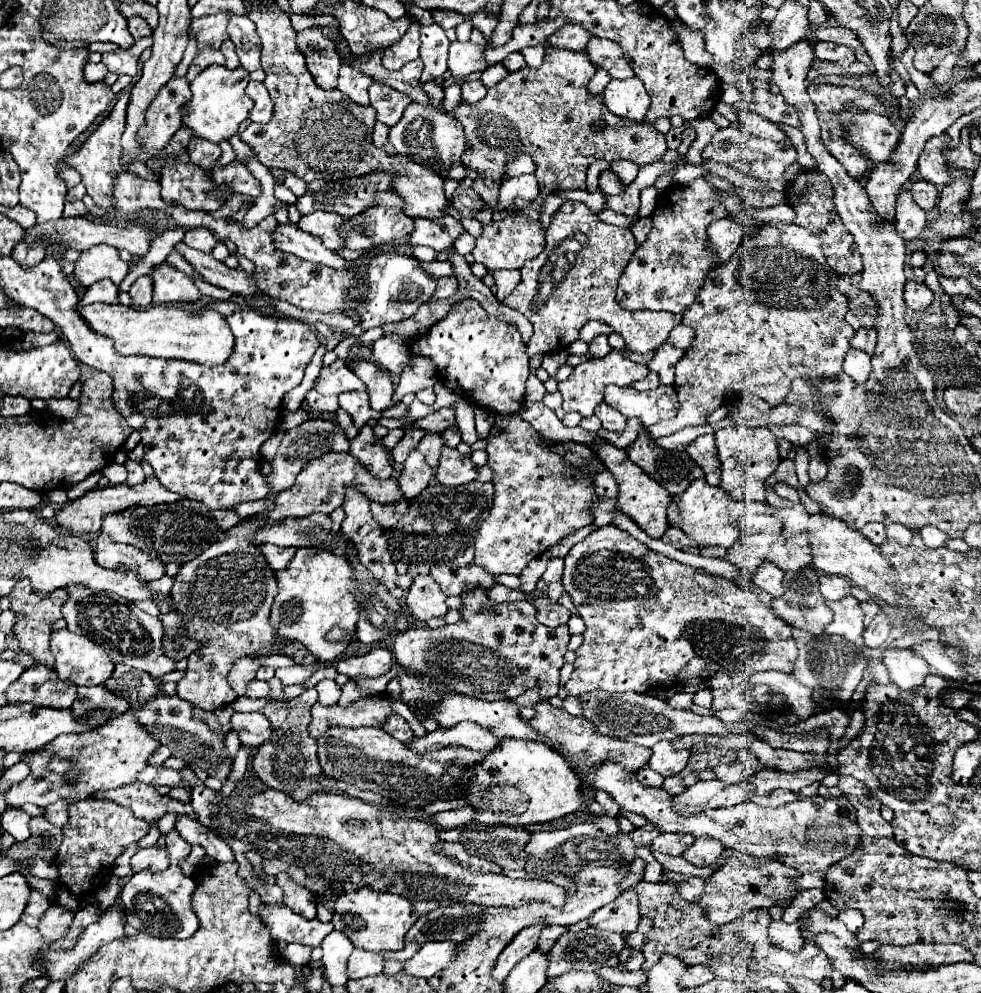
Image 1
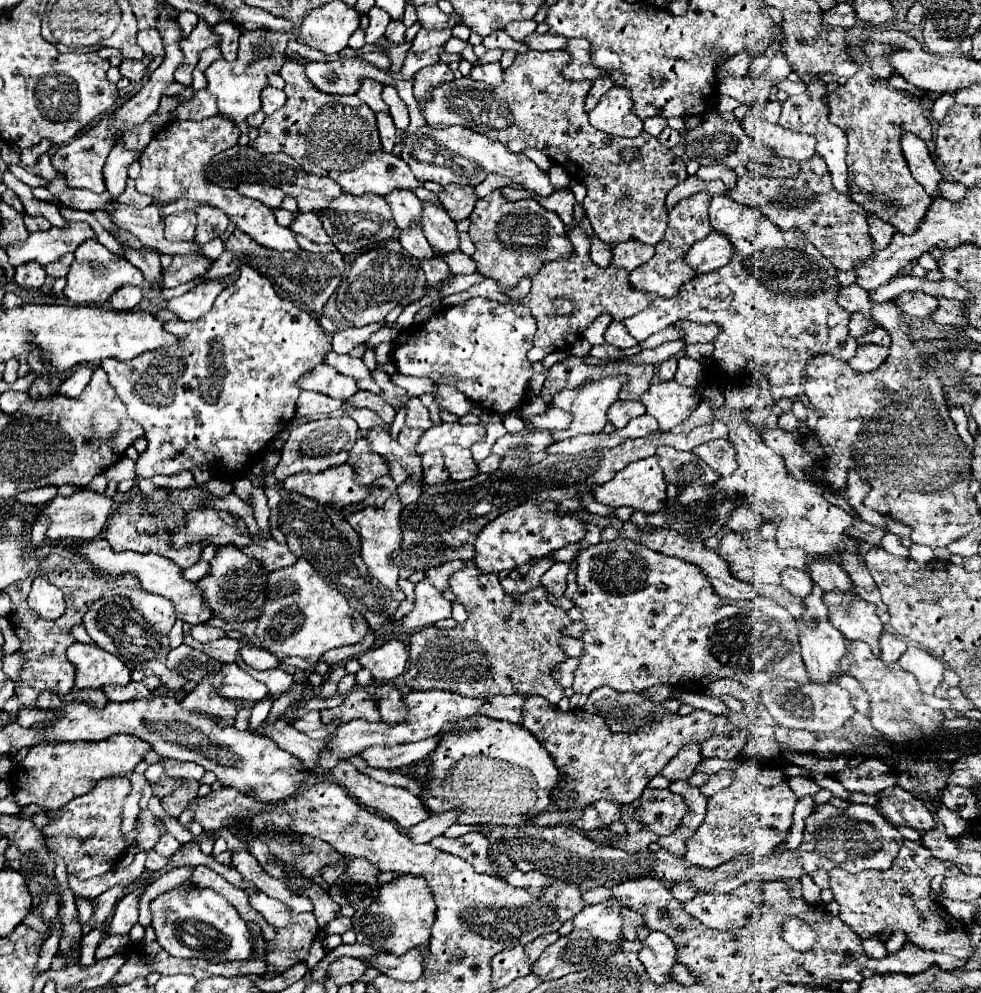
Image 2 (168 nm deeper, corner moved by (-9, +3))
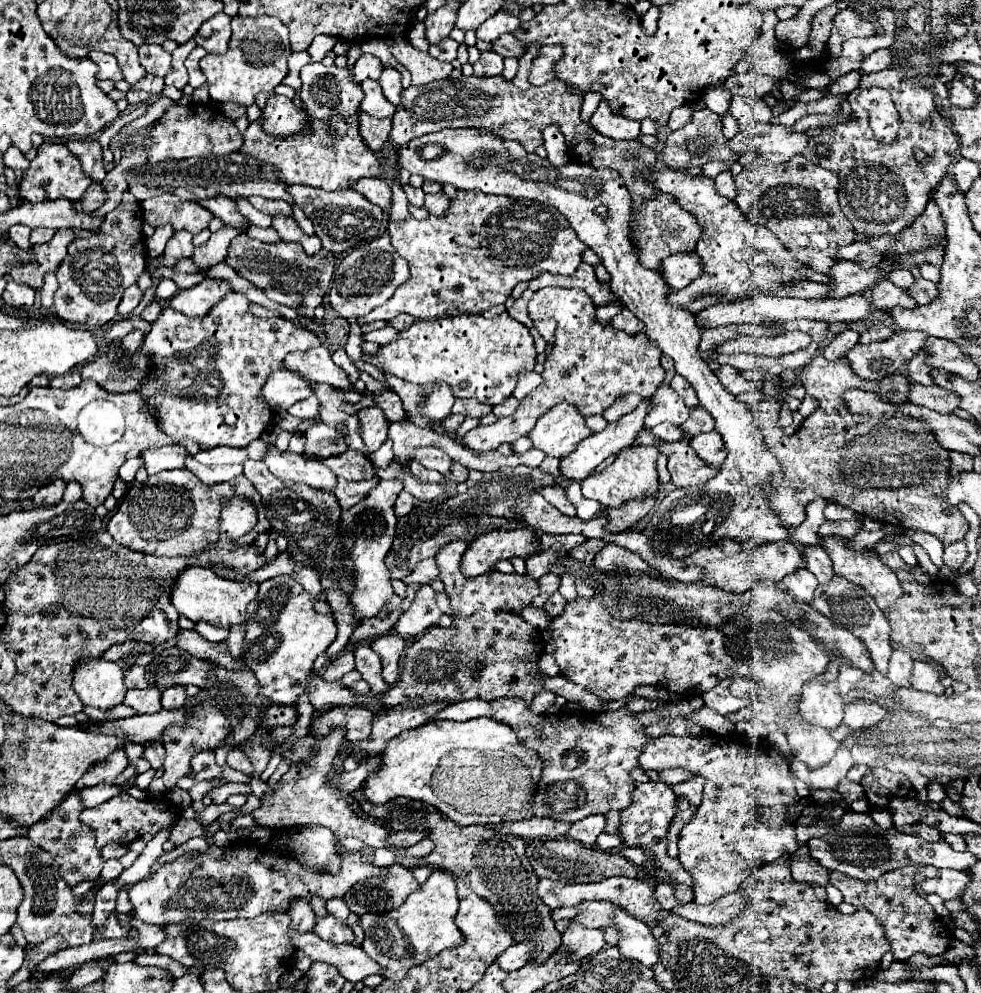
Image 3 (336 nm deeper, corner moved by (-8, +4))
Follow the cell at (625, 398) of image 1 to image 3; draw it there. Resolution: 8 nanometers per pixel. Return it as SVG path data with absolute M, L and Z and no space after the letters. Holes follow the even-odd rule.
M660 385L654 397L650 399L650 411L646 415L646 427L658 425L658 423L672 423L672 425L682 425L688 419L690 409L686 407L684 399L670 387L670 385Z

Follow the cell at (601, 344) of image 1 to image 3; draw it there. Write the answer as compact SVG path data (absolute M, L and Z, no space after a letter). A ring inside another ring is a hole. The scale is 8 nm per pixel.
M622 307L622 311L610 323L614 325L614 329L624 331L628 335L638 335L642 331L642 321L632 311L626 311L626 307Z

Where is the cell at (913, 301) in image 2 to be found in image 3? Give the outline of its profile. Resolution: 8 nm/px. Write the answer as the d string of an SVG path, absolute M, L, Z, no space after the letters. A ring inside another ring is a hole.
M882 279L880 283L876 283L872 287L872 299L870 303L878 309L894 309L894 307L906 307L906 309L912 309L914 305L918 305L906 289L900 289L896 287L892 281L888 279Z

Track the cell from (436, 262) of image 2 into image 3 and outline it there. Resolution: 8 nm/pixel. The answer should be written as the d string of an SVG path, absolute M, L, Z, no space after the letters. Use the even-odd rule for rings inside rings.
M460 191L458 199L450 203L450 211L444 219L430 215L424 221L414 217L404 223L388 223L394 249L408 261L410 279L396 289L396 293L382 305L370 311L366 317L358 319L358 325L366 325L378 319L394 319L398 313L410 313L418 319L434 319L442 315L462 315L480 313L492 305L504 303L516 283L530 281L544 271L574 275L582 261L582 251L586 245L576 237L574 229L560 211L550 205L530 201L530 199L510 199L502 195L488 195L482 191Z

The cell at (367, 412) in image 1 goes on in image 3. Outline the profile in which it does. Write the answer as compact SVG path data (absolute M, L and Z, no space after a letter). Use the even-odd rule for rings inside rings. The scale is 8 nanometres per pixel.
M364 407L358 411L358 417L360 417L360 435L364 439L364 445L366 445L366 451L368 455L374 453L388 437L388 427L390 427L390 421L386 419L384 411L380 407Z

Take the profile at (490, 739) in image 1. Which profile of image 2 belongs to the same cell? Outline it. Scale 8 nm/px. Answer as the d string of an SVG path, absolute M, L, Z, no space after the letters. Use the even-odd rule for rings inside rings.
M437 736L431 740L419 740L409 744L397 744L395 748L367 748L363 760L369 768L403 768L413 762L423 760L429 752L437 748Z

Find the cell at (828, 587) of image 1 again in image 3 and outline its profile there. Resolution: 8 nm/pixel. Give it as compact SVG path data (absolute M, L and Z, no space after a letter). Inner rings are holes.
M806 547L806 569L818 579L818 583L828 583L834 577L832 559L824 547Z

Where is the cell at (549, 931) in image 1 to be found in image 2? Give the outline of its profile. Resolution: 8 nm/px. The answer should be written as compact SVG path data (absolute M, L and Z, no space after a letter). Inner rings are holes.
M551 932L551 934L547 934L547 936L539 936L539 938L537 938L537 940L533 940L531 944L527 944L527 946L525 946L527 962L529 962L529 964L533 964L533 962L541 956L541 952L543 952L547 946L551 946L557 938L559 938L559 934L557 934L557 932Z

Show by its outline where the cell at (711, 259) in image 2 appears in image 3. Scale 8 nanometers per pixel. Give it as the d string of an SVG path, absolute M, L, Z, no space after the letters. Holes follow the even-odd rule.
M696 251L674 253L666 257L662 263L662 277L674 289L682 289L690 285L694 279L702 275L702 271L704 271L702 259L700 255L696 255Z

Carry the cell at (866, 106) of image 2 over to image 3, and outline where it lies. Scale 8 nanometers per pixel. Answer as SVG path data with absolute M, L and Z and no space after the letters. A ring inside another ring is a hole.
M902 71L900 81L888 89L900 113L900 131L896 141L880 143L868 125L866 111L860 109L856 103L858 91L862 87L868 87L866 85L868 77L862 77L862 83L858 85L858 89L848 93L848 103L852 107L852 113L844 123L810 129L812 143L830 147L828 157L818 157L812 147L806 147L802 155L808 161L816 159L816 163L820 163L822 167L838 173L840 207L844 215L852 221L856 231L862 231L872 237L896 235L926 209L926 203L930 201L928 193L932 193L932 189L947 173L949 165L956 157L958 137L950 131L942 115L936 111L932 101L934 93L930 91L930 85L924 83L924 79L912 77L910 73ZM926 121L932 123L930 129L924 127ZM914 149L926 151L927 161L924 167L916 163Z

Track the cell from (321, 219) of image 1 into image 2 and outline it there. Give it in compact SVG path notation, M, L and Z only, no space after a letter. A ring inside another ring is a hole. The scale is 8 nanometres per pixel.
M309 212L309 214L297 214L289 226L295 234L301 234L305 238L309 238L311 242L317 242L317 244L329 244L331 242L331 236L325 234L323 226L321 226L321 220L317 216L317 212Z

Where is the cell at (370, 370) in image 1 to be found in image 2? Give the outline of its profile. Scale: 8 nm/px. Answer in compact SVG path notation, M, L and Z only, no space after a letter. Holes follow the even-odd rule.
M329 350L329 352L325 354L323 362L329 364L329 366L333 366L339 374L351 376L351 378L357 382L357 388L359 388L359 390L369 390L369 392L381 394L381 388L373 382L371 372L365 368L363 360L351 358L349 354L335 354L333 350Z

